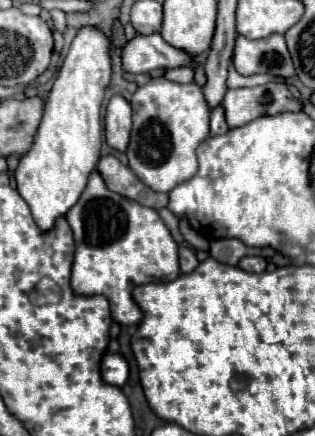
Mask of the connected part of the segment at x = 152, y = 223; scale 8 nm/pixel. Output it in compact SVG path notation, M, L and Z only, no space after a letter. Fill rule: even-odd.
M97 170L91 172L89 182L83 190L83 196L77 200L77 204L65 214L73 236L75 236L75 262L73 262L73 272L71 272L71 286L75 294L81 296L91 296L91 294L103 294L109 300L111 306L111 316L115 322L119 324L139 324L143 318L141 308L137 306L137 302L133 300L131 292L135 286L141 284L149 284L149 282L171 282L175 280L181 270L179 270L179 256L177 256L177 242L173 240L171 232L167 230L167 226L163 224L163 220L159 218L159 214L153 208L141 206L135 200L127 200L115 192L111 192L101 174Z

